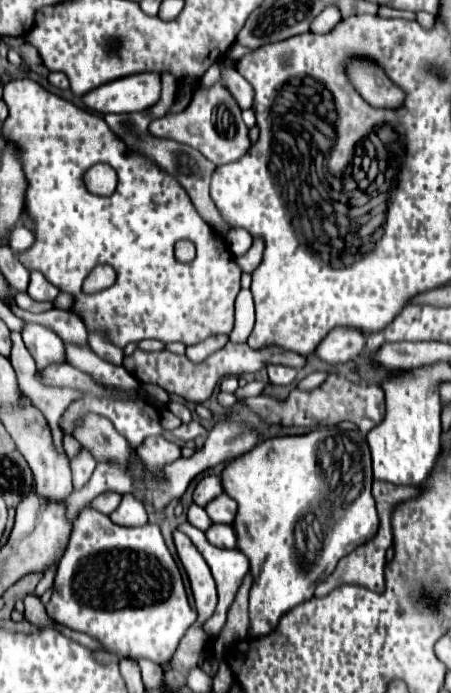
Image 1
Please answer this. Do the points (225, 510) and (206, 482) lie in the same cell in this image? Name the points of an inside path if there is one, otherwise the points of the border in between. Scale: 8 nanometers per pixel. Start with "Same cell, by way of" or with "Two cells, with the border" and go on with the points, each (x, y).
Two cells, with the border (205, 508), (209, 501), (212, 501), (215, 497), (217, 497), (217, 495), (222, 495), (224, 492)

